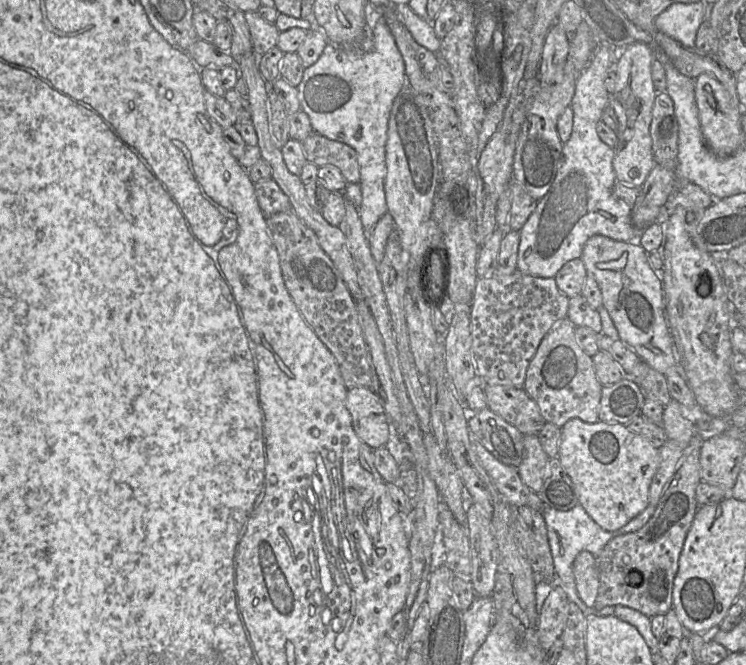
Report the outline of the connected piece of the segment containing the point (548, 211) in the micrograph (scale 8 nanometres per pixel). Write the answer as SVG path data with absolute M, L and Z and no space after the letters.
M596 41L595 51L589 64L578 75L570 104L573 110L571 136L566 143L563 143L557 171L549 190L538 201L535 210L519 230L517 269L524 274L541 278L555 277L566 262L581 258L584 244L593 235L599 234L617 241L639 243L644 229L632 224L632 206L613 194L613 187L617 181L612 165L614 149L600 139L596 130L603 110L610 103L610 93L605 88L604 80L608 71L615 71L617 54L618 50L609 44L601 44Z

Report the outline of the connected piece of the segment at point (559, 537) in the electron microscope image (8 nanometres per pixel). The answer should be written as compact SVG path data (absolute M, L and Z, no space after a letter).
M577 505L573 509L567 512L556 511L554 509L544 507L542 511L542 517L544 519L547 540L553 559L554 571L557 579L557 584L560 586L567 595L568 600L575 604L583 612L585 616L596 615L601 616L601 610L595 610L594 608L588 608L581 601L577 594L575 579L573 575L573 562L576 556L582 551L590 552L594 557L598 556L603 550L605 545L613 538L635 532L642 528L652 517L656 510L656 506L648 505L639 515L633 518L624 527L615 532L607 532L601 529L584 511L584 509Z

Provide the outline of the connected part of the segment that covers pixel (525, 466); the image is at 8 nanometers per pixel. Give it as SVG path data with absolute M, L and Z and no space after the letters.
M537 434L524 435L523 447L523 460L517 468L518 474L531 491L539 494L546 480L549 458Z

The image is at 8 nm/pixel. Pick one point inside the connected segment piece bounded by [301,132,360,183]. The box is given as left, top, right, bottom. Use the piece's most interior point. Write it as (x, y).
(319, 150)

